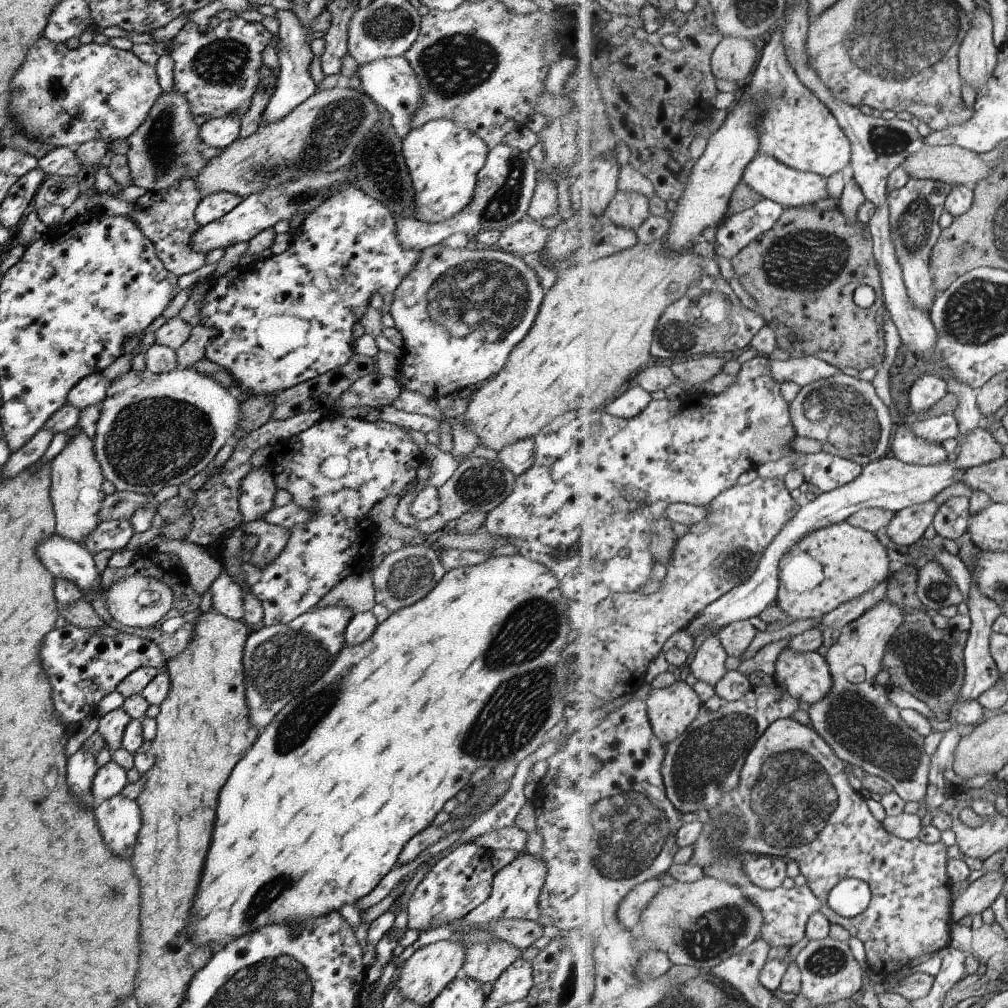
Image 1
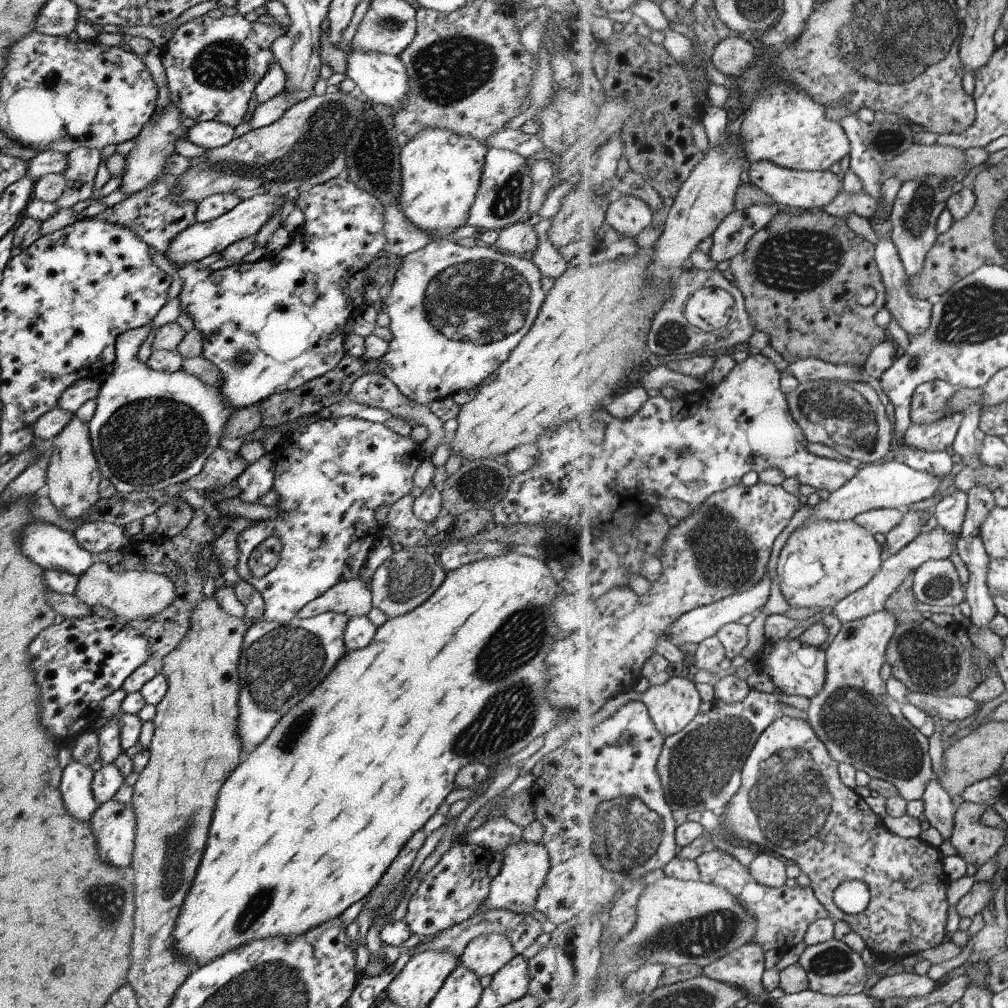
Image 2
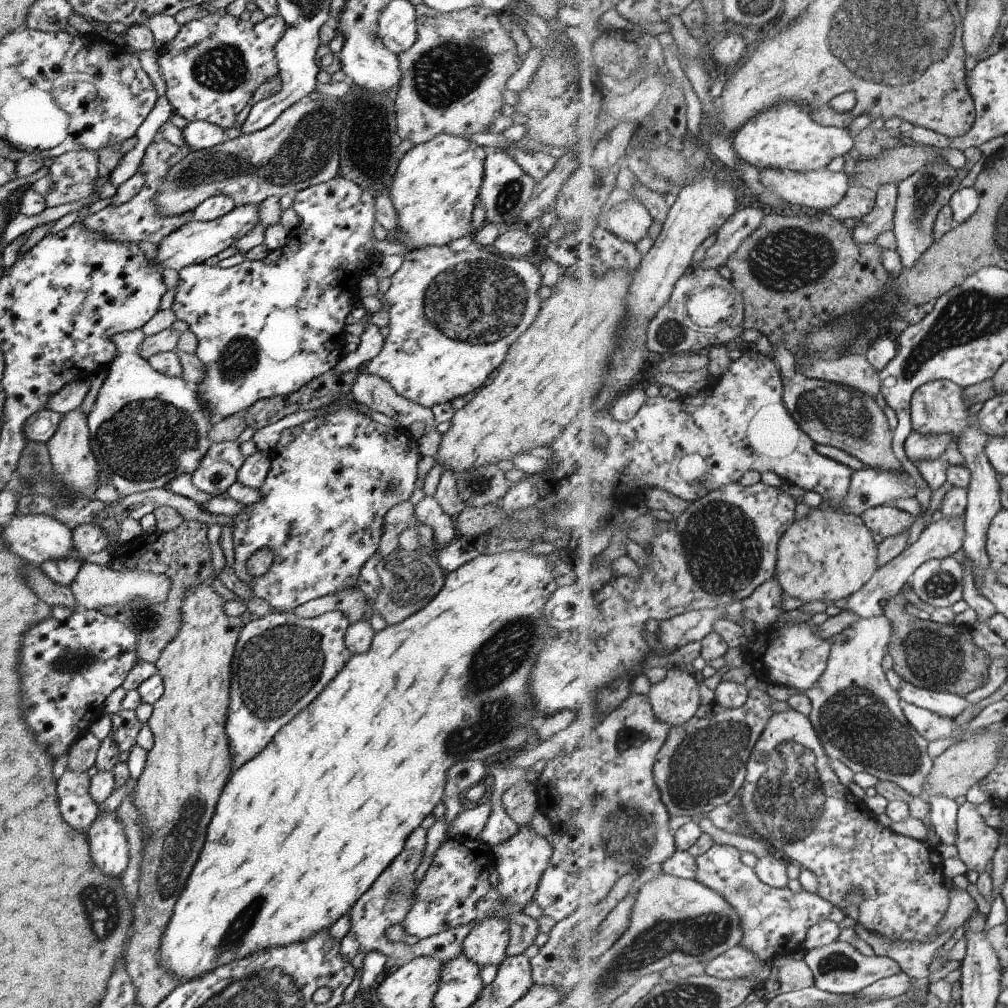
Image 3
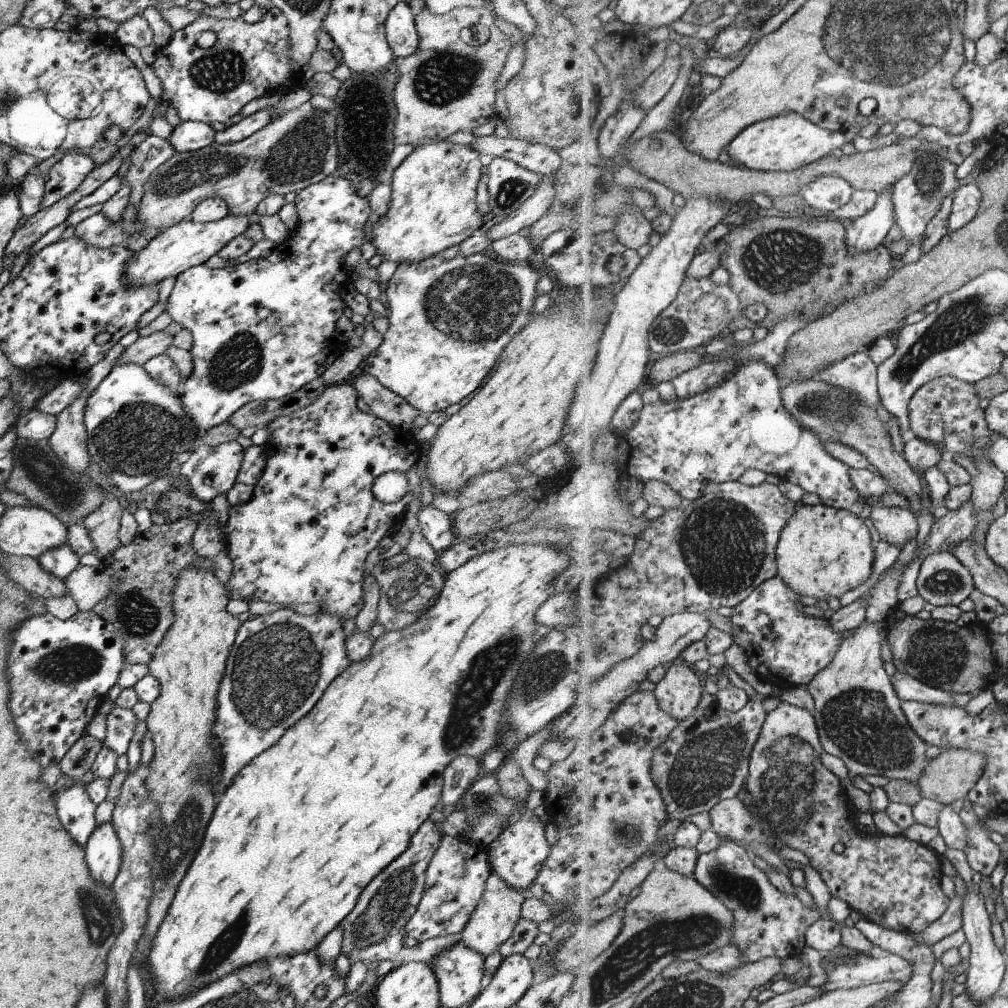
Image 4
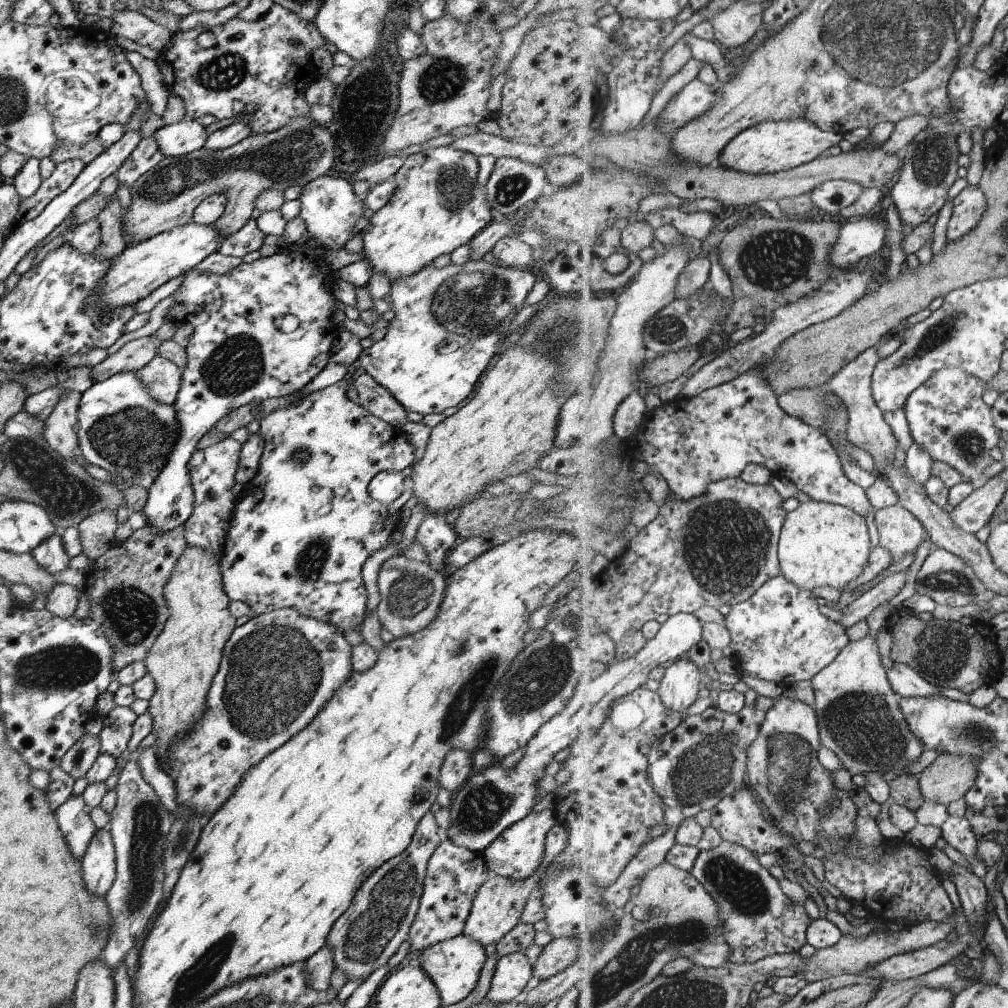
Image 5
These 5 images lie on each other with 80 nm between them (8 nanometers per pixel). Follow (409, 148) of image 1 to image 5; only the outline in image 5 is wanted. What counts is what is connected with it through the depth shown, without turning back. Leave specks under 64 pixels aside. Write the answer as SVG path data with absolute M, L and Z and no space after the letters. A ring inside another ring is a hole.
M449 145L419 151L407 156L394 176L395 190L389 200L378 208L359 232L361 250L372 273L384 274L390 284L397 279L414 275L432 263L441 254L451 254L462 247L489 222L489 208L483 194L483 187L476 182L477 159L473 154L451 148Z

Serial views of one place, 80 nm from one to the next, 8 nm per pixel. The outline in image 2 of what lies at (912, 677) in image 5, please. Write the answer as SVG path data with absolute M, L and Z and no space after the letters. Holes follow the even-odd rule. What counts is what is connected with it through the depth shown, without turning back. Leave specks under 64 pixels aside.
M908 691L907 700L914 706L928 711L939 719L947 721L962 721L969 718L980 707L977 702L967 697L935 696L925 692Z

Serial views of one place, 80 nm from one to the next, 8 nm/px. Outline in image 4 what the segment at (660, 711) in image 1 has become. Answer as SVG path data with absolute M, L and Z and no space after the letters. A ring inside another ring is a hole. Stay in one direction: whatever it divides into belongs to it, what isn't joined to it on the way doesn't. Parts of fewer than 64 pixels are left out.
M677 661L673 662L665 676L656 684L654 692L660 707L674 719L681 722L689 718L699 706L701 696L703 696L703 686L699 684L699 676L691 670L691 666L688 666L687 662L681 664L681 661Z

